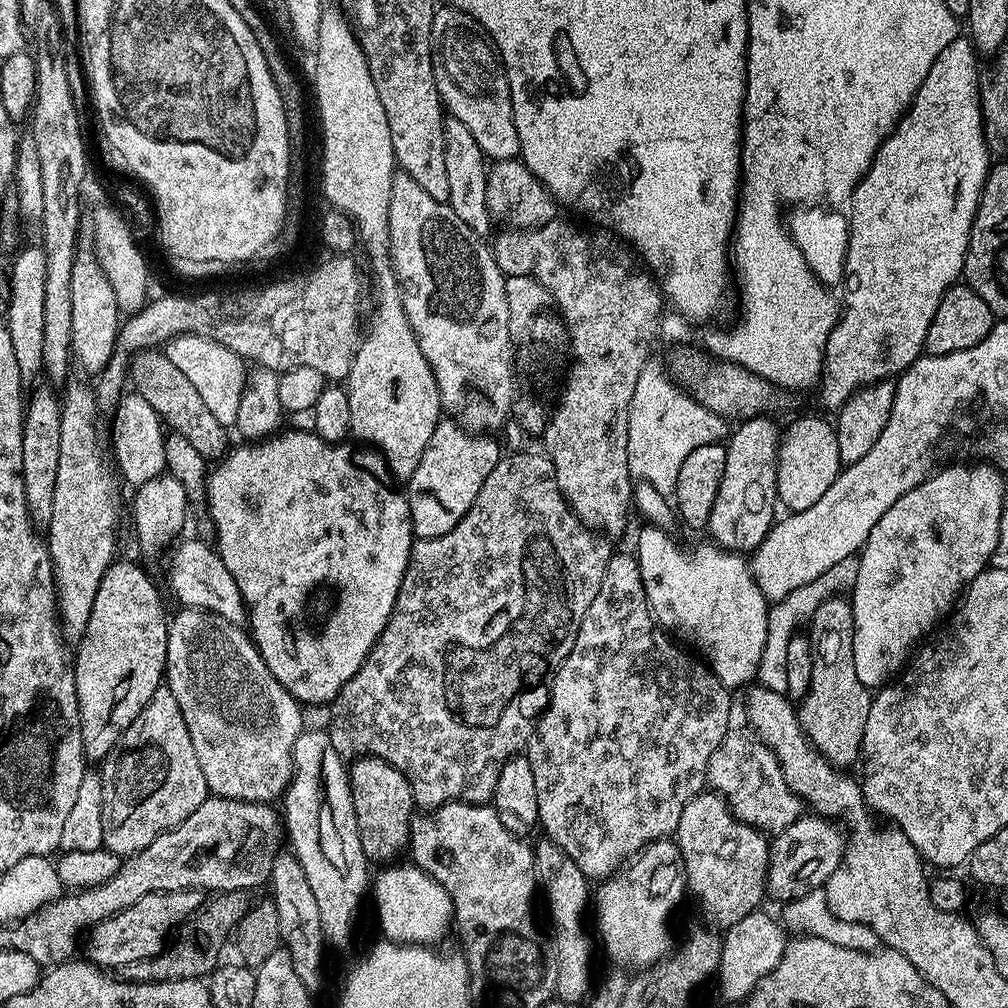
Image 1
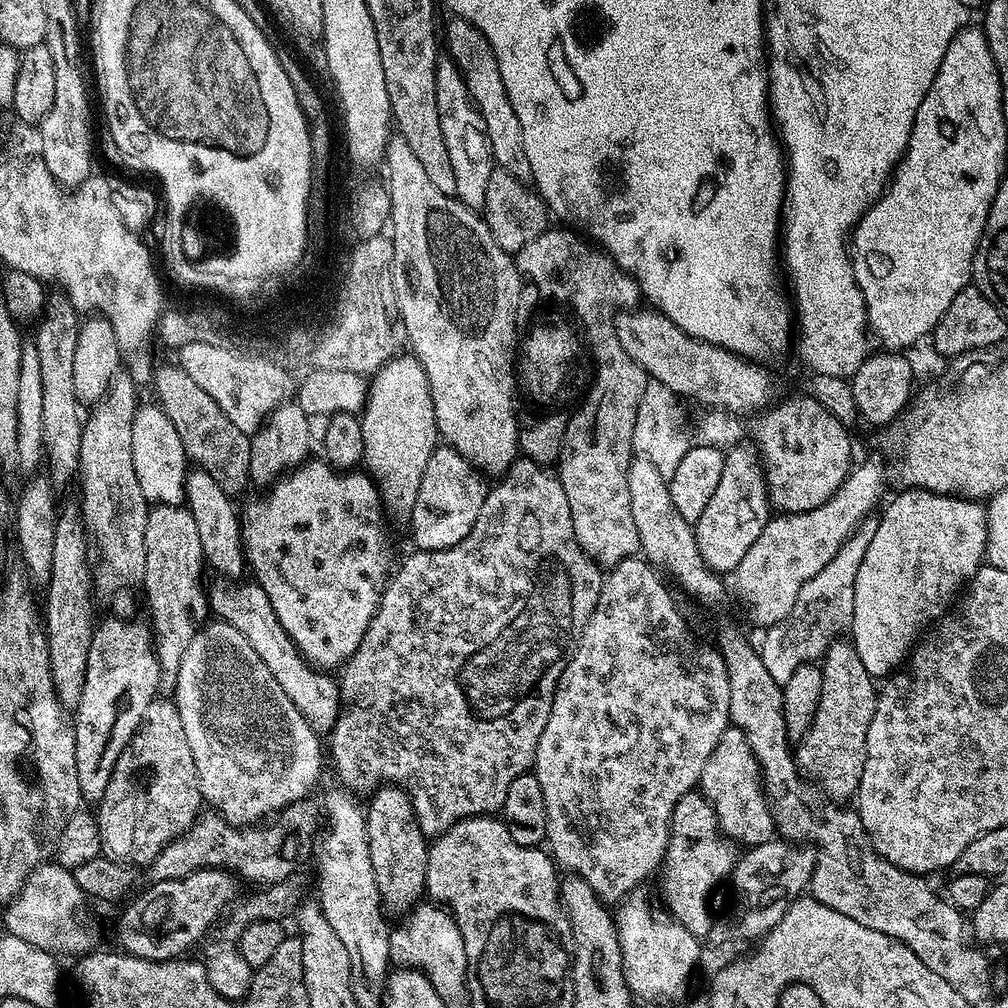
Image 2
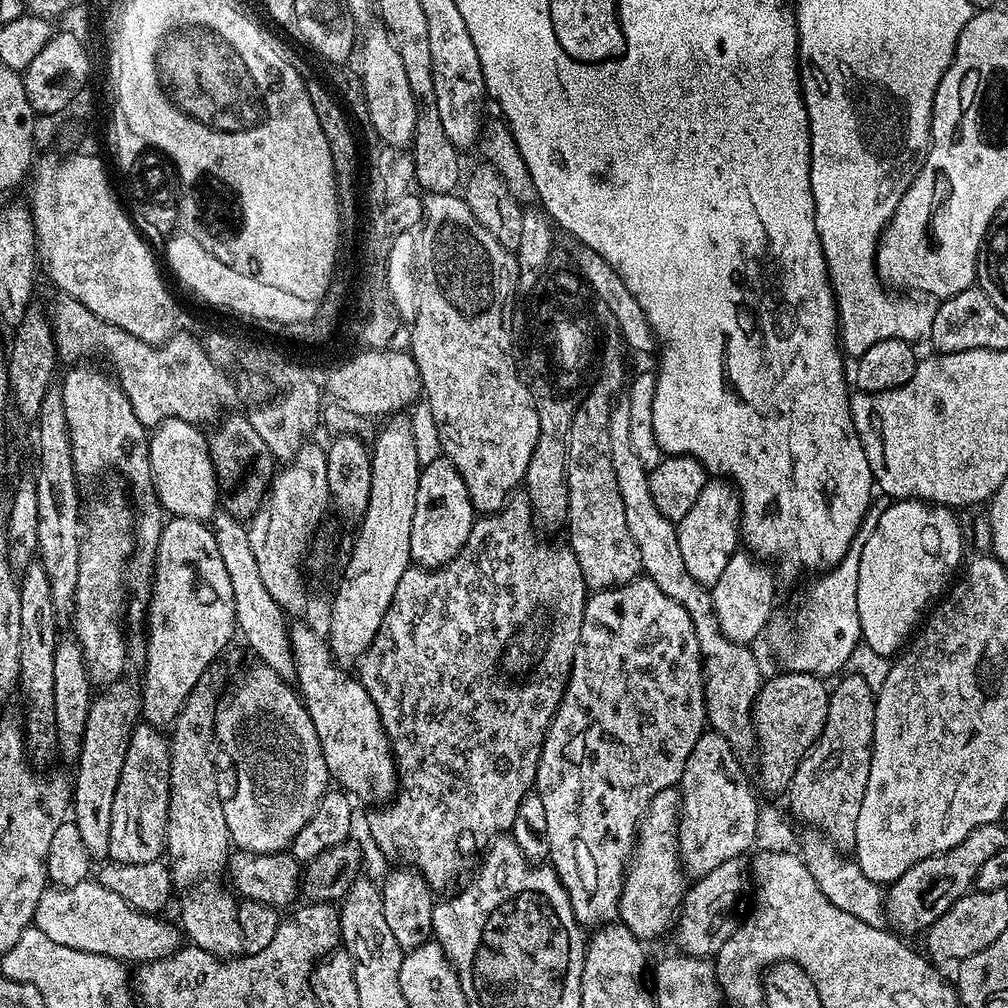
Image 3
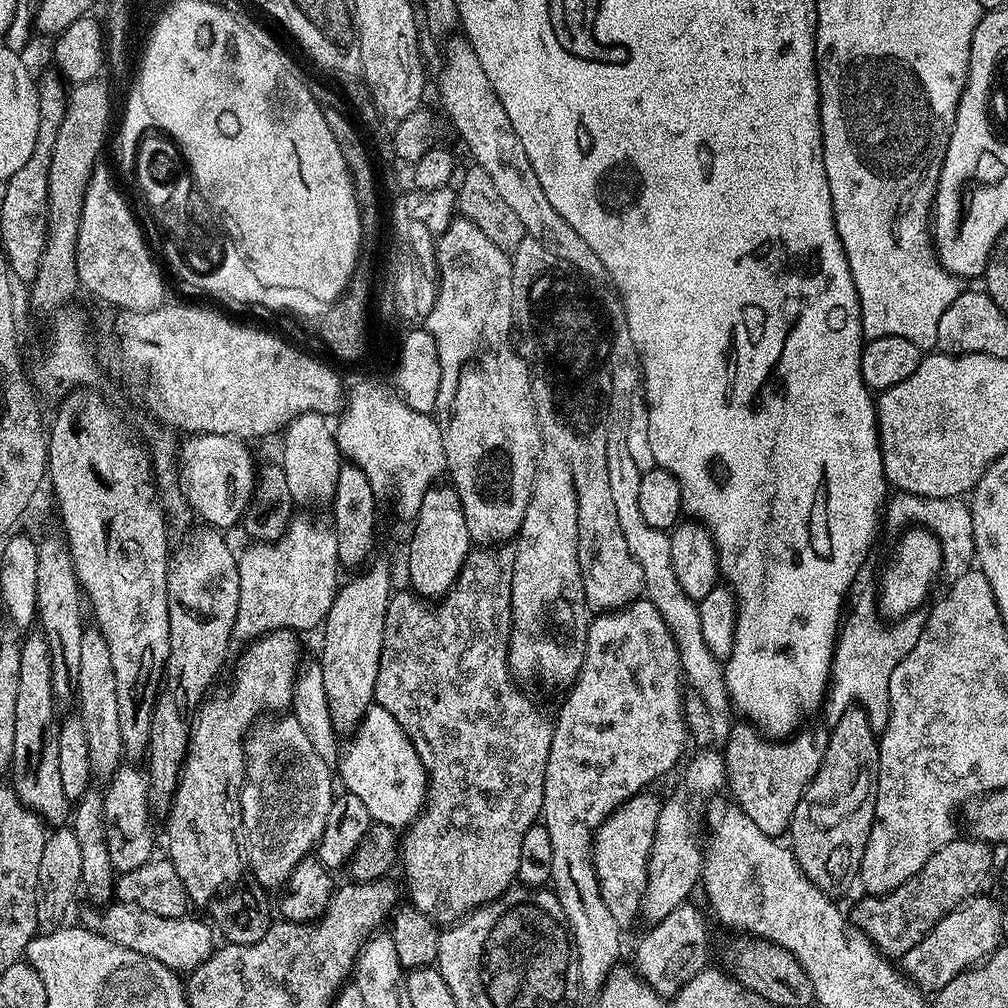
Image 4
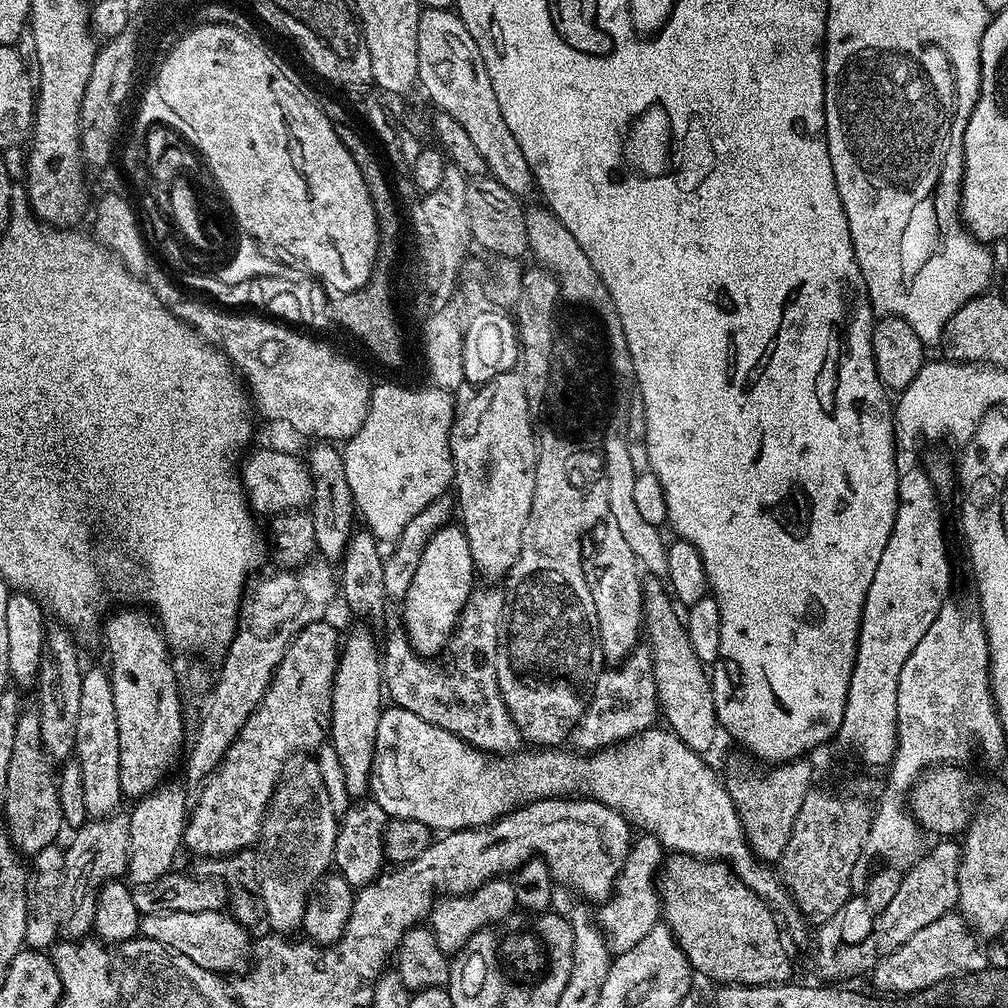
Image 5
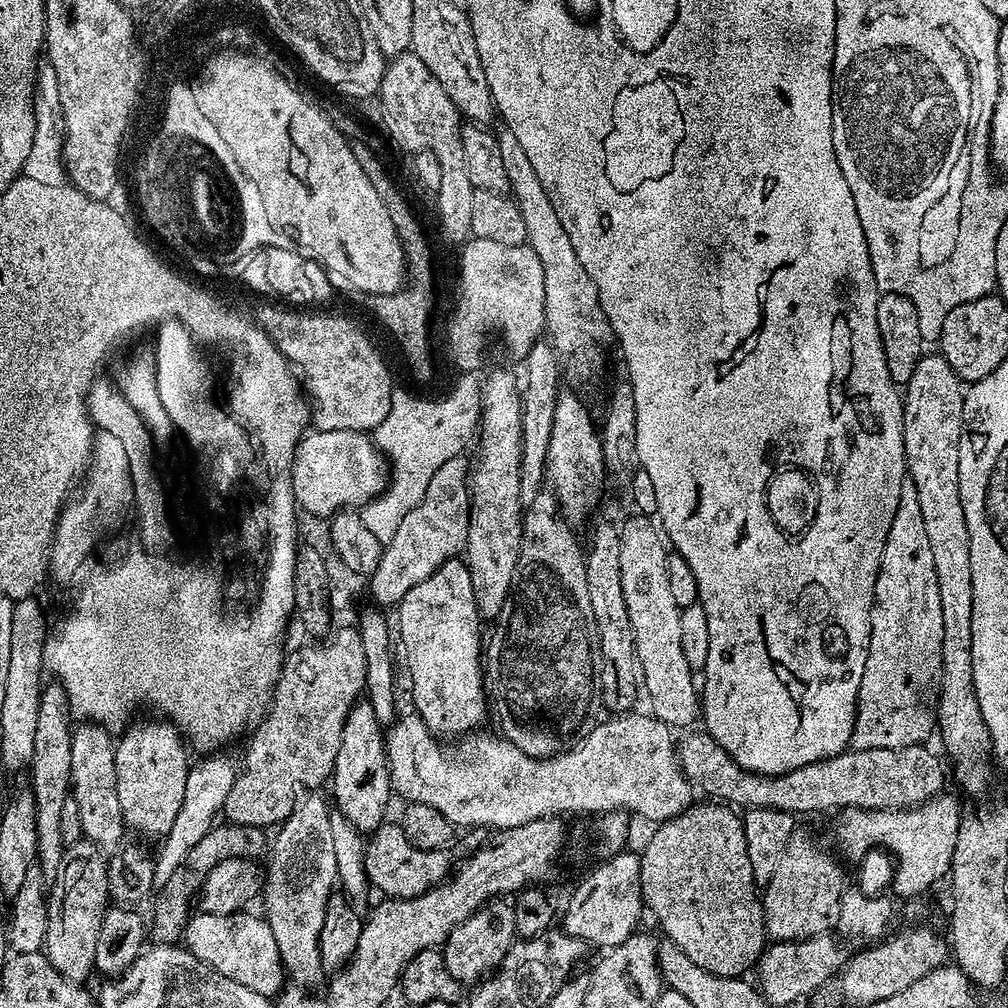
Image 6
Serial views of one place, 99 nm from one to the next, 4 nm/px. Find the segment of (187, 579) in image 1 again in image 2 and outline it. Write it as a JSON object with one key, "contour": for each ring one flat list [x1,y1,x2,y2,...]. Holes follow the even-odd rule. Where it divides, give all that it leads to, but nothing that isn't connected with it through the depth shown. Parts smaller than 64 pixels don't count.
{"contour":[[216,578,216,581,210,586,207,585,206,588,211,611,216,612,215,615,219,619,228,624,233,624,238,630,242,630,242,634,250,642,250,646,254,646,254,654,258,654,258,658,262,658,262,662,266,662,266,670,270,670,270,674,274,674,274,682,278,682,278,686,282,686,282,690,286,690,286,698,290,698,290,702,294,702,294,706,304,715,308,725,317,734,331,733,336,724,336,717,342,711,337,681,328,677,331,675,309,665,308,661,297,650,295,642,286,634,286,630,282,630,282,626,274,614,274,606,270,606,270,598,266,598,266,594,260,589,259,584,255,582,249,584,249,588,243,588,240,582,233,582,228,578]]}

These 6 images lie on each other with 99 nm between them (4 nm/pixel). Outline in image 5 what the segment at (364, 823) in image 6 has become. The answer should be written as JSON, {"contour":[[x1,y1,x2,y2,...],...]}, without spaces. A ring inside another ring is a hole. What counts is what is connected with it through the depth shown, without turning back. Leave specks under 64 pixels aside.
{"contour":[[352,632,343,637,340,661,332,683,330,742,334,750,338,750,338,758,342,761,342,774,346,774,346,790,352,798,364,798,370,792,374,746,382,711,381,659,378,640,376,644,370,633]]}

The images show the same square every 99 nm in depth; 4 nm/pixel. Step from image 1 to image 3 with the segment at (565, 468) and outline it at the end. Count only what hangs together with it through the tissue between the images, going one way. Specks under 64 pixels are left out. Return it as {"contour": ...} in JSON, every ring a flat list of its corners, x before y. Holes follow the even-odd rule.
{"contour":[[604,460,600,464,588,464,588,468,576,468,568,477,567,528,567,543,574,550,578,566,582,566,582,576,592,592,629,584,643,573,638,542,634,542,634,534,626,526,626,506,622,504,618,478,614,478,614,466,608,468]]}

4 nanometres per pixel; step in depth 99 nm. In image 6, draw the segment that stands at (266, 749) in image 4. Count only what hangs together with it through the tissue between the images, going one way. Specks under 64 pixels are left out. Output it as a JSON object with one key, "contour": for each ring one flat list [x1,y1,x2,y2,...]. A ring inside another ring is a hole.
{"contour":[[320,794,305,795,296,809,275,829,276,837,271,837,270,851,266,856,268,868,266,864,262,889,262,915,270,930,274,930,274,942,278,942,284,971,293,985,305,990,319,989,326,980,318,942,328,900,338,884,334,834,330,834,328,817,330,808,324,805,322,797,316,795]]}

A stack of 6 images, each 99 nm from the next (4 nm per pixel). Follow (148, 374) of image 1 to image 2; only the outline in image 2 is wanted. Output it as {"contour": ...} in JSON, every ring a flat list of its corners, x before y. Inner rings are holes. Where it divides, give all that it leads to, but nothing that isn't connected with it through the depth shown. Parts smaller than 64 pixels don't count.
{"contour":[[166,364,153,371,152,390,154,390,159,407,167,414,168,420,182,439,183,450,189,461,203,469,221,486,230,497,238,494,250,482,250,446,249,433,239,430,231,422,218,402,206,393,178,364]]}

